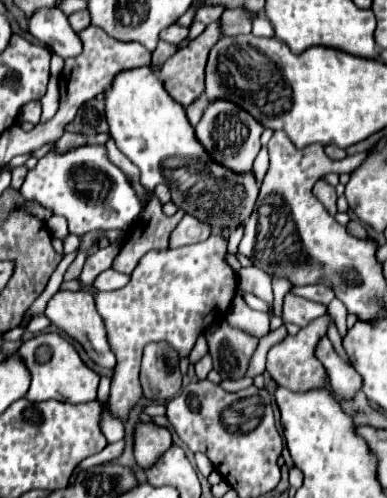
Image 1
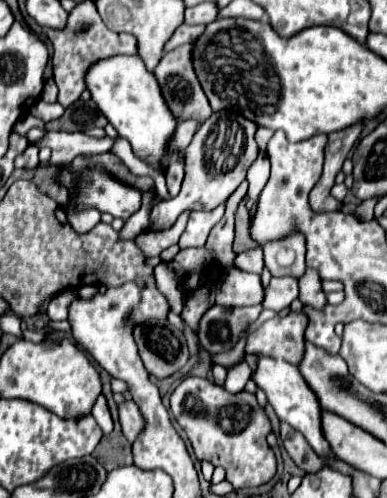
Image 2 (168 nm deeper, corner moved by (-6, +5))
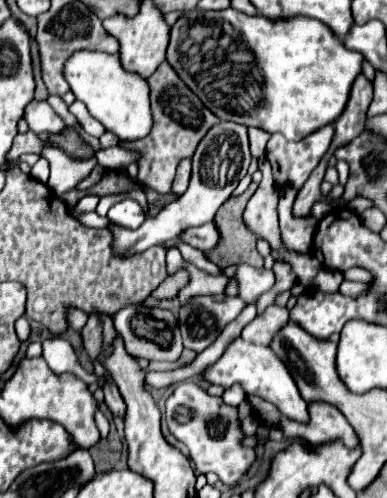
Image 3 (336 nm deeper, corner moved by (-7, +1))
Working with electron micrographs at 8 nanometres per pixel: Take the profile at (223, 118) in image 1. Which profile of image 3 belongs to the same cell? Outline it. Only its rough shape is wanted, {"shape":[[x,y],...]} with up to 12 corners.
{"shape":[[220,120],[192,156],[188,190],[136,230],[124,256],[212,222],[246,176],[248,128]]}

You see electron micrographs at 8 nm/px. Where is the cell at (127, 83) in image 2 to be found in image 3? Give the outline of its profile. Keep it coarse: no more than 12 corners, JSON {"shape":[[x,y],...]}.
{"shape":[[74,52],[64,76],[120,140],[150,134],[148,82],[118,56]]}

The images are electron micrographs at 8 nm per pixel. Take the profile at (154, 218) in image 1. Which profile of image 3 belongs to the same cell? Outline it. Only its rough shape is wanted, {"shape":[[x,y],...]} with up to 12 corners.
{"shape":[[34,132],[18,134],[8,152],[8,160],[22,154],[42,154],[52,144]]}

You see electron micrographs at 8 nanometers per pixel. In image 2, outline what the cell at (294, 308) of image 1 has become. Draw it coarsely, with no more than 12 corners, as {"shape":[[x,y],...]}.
{"shape":[[271,278],[263,308],[287,308],[299,296],[297,278]]}

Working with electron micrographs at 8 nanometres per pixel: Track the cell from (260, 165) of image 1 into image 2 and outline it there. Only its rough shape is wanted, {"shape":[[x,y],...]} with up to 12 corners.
{"shape":[[259,154],[247,170],[249,194],[247,210],[269,178],[267,154]]}

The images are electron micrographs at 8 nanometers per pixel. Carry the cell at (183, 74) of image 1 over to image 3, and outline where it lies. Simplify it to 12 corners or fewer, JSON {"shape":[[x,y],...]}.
{"shape":[[168,62],[148,78],[152,132],[122,142],[138,180],[170,192],[218,118]]}

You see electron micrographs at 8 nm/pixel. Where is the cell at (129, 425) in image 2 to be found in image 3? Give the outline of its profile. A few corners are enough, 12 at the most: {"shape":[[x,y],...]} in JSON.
{"shape":[[104,384],[104,402],[124,418],[124,400],[114,384]]}

